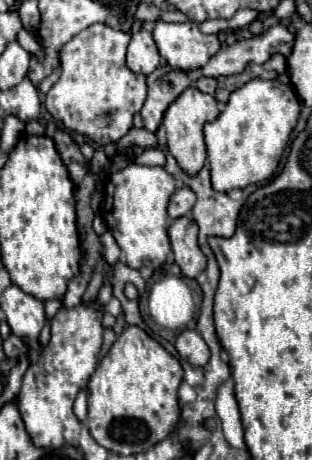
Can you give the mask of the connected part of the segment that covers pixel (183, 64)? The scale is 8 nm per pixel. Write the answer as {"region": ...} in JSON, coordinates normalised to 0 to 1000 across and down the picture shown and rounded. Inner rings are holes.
{"region":[[[510,41],[490,85],[535,141],[580,154],[644,150],[708,107],[696,76],[657,76],[619,46],[535,50]]]}

